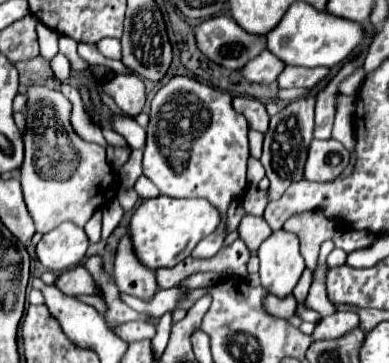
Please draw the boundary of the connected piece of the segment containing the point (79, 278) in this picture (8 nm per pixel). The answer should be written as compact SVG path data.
M77 267L73 271L65 271L57 277L57 287L67 295L95 295L97 287L93 277L85 267Z

